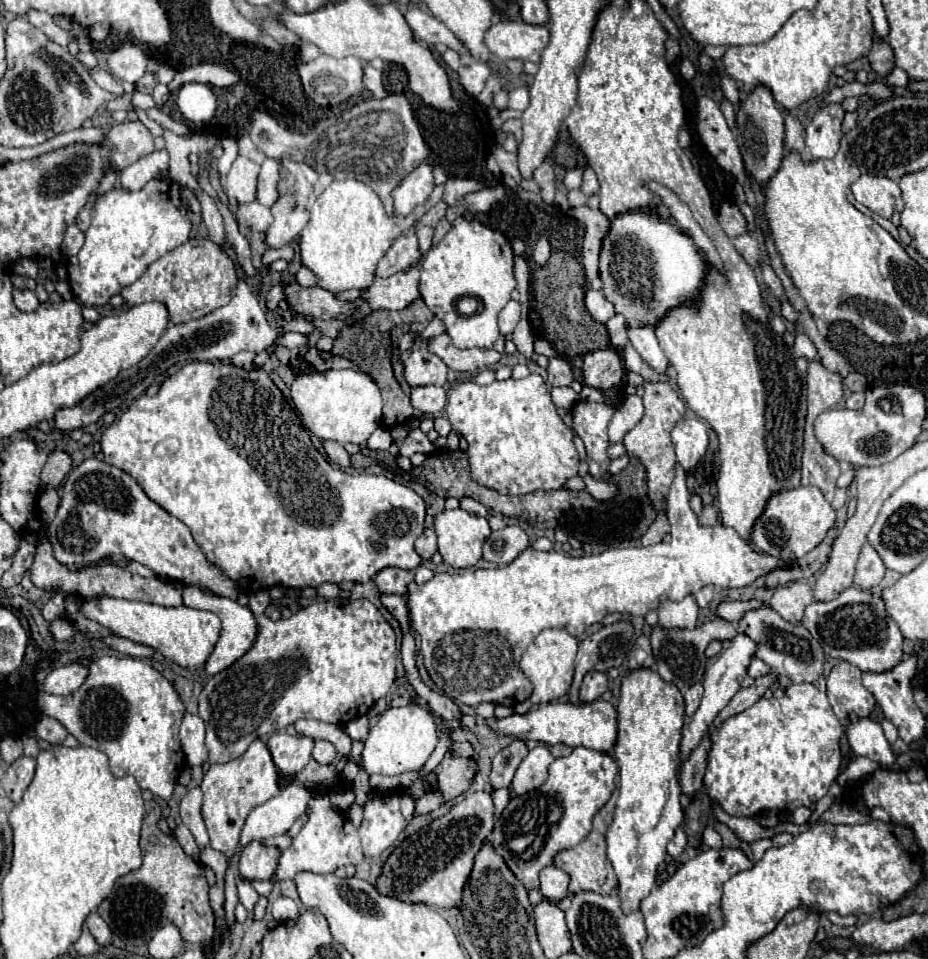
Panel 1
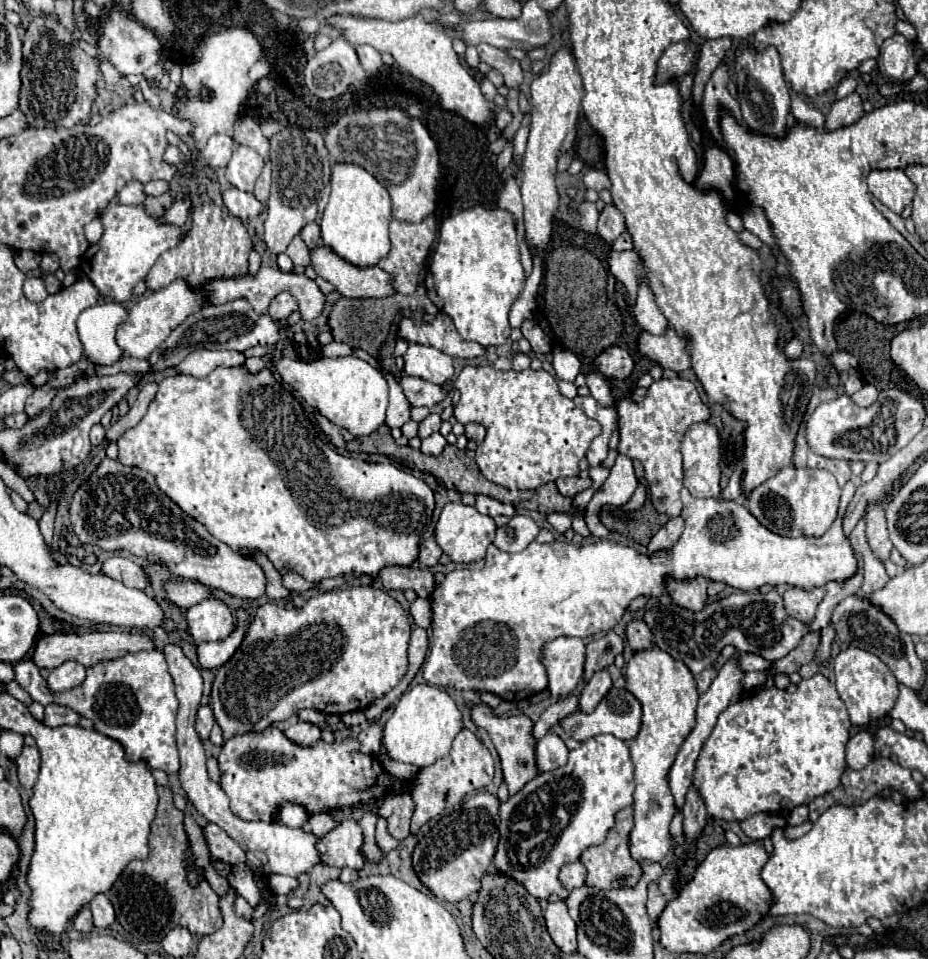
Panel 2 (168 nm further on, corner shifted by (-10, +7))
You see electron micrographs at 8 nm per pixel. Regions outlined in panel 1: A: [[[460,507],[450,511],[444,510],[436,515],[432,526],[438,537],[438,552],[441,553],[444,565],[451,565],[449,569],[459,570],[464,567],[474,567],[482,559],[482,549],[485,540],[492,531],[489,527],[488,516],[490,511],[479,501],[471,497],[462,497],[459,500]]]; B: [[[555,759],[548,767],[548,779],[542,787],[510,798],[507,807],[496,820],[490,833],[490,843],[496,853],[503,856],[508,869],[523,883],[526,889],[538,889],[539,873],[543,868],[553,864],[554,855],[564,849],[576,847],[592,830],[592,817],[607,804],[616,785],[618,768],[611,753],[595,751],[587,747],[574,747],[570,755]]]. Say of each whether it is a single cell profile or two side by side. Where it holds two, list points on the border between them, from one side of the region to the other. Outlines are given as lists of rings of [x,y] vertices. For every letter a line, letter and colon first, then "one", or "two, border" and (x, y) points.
A: two, border (460, 508), (474, 514), (487, 518)
B: one

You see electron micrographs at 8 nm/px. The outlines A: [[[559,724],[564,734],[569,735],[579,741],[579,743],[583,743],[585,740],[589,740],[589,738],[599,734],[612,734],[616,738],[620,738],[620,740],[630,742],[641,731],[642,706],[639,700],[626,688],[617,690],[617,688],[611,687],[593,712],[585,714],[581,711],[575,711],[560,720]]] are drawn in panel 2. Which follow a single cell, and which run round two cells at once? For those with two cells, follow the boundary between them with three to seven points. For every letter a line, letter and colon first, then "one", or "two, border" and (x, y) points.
A: one

